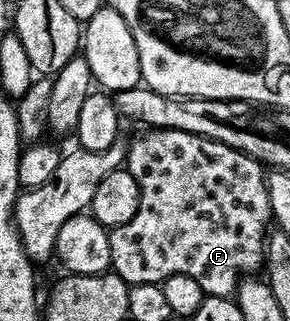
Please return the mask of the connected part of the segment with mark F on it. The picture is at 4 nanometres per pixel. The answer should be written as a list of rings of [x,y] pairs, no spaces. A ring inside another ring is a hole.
[[[148,129],[143,133],[145,135],[138,136],[132,144],[129,142],[126,147],[126,169],[134,177],[134,181],[138,181],[140,200],[138,201],[138,213],[134,217],[130,217],[130,221],[126,221],[126,225],[118,225],[108,231],[110,257],[112,258],[111,270],[129,285],[134,283],[163,284],[166,277],[185,275],[194,277],[194,281],[198,281],[198,285],[202,285],[205,296],[213,295],[223,299],[235,296],[241,278],[251,276],[253,273],[259,272],[256,271],[259,267],[261,270],[265,266],[266,240],[270,234],[270,224],[273,222],[265,168],[256,159],[243,155],[238,149],[234,149],[230,145],[222,145],[218,141],[201,135],[174,129]]]

